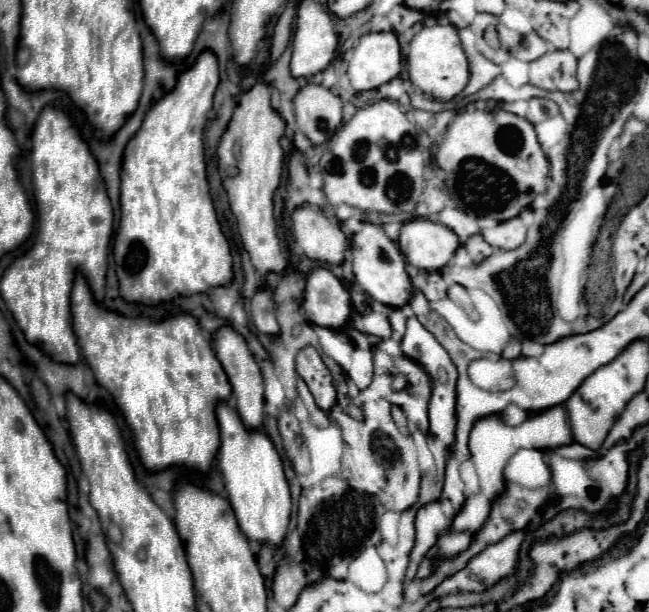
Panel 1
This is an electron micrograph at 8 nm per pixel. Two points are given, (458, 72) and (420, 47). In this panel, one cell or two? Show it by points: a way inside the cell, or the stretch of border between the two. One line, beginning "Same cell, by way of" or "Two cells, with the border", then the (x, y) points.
Same cell, by way of (454, 66)

